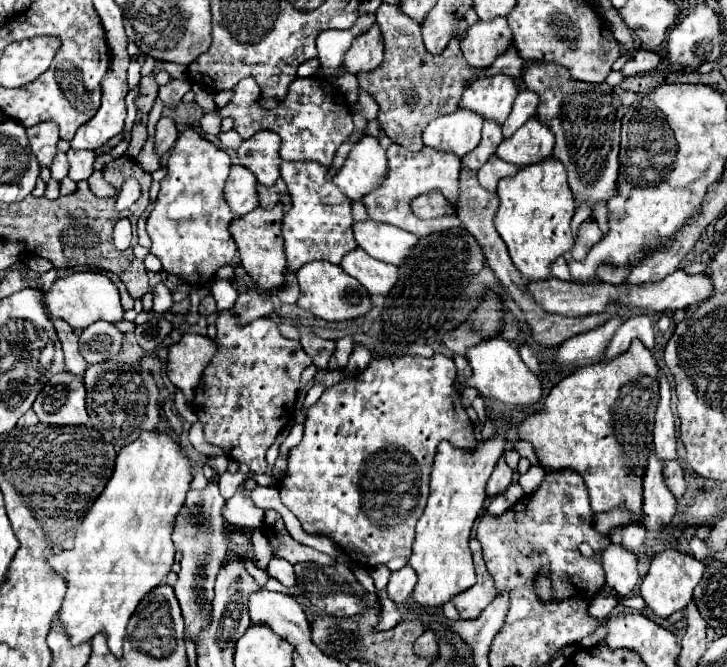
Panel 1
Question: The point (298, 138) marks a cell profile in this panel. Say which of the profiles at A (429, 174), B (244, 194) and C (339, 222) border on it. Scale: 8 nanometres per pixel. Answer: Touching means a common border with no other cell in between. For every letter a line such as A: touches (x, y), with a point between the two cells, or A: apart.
A: apart
B: apart
C: touches (307, 160)

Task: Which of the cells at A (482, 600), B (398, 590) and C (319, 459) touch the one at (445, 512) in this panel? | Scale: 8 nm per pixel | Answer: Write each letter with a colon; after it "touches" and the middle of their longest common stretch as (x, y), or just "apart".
A: touches (474, 570)
B: touches (416, 576)
C: touches (428, 485)

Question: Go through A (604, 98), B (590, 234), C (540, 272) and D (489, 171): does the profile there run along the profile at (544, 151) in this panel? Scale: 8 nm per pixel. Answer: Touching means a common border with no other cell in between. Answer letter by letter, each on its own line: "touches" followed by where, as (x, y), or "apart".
A: touches (550, 130)
B: apart
C: touches (535, 163)
D: touches (506, 161)

